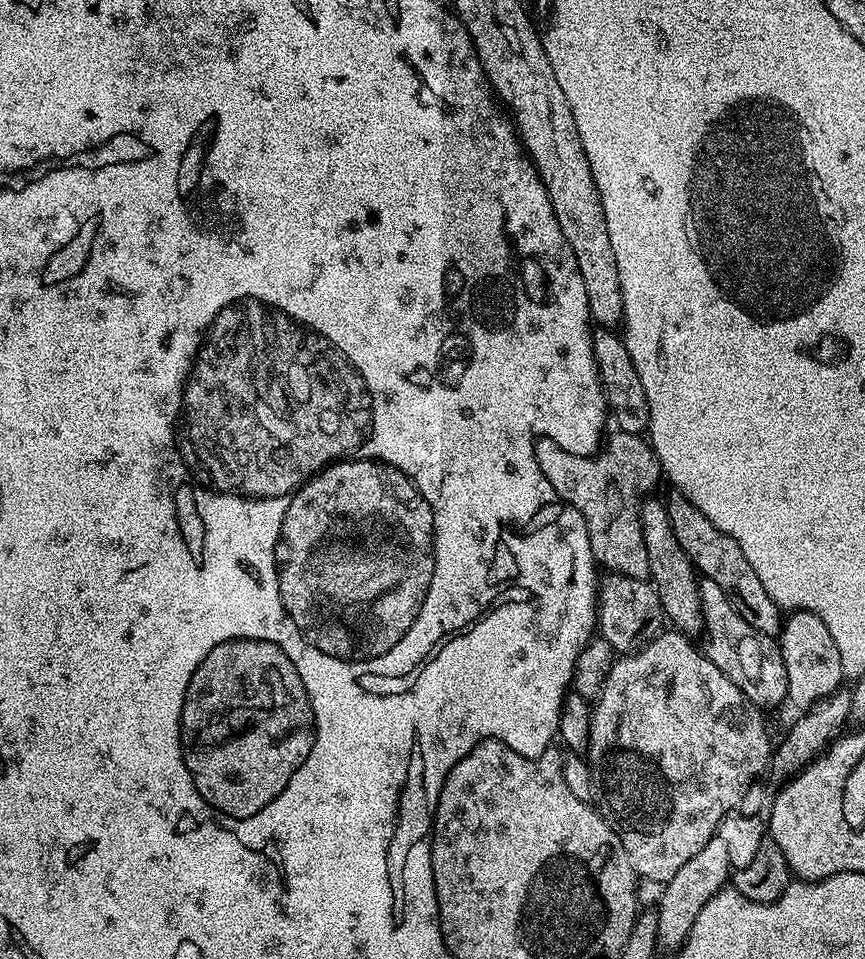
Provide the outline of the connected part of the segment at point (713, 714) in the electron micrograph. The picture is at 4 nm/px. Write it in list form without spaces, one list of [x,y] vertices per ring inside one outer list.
[[[664,630],[649,640],[645,648],[613,659],[612,669],[602,686],[600,697],[590,708],[592,721],[586,759],[592,767],[598,811],[618,834],[622,846],[626,846],[626,854],[630,854],[630,866],[634,866],[637,877],[641,881],[653,880],[657,886],[667,884],[670,878],[674,878],[674,874],[678,874],[681,866],[686,866],[686,862],[690,862],[690,858],[694,858],[694,854],[698,854],[698,850],[702,850],[702,846],[706,846],[706,842],[717,835],[719,828],[716,827],[723,822],[724,815],[739,809],[744,795],[757,783],[759,776],[756,775],[767,764],[769,767],[774,752],[773,741],[768,741],[768,724],[764,721],[765,713],[760,705],[746,698],[746,694],[742,694],[742,690],[738,690],[738,686],[734,686],[734,682],[730,682],[730,678],[726,678],[726,674],[722,674],[722,670],[718,670],[718,666],[714,666],[714,662],[710,662],[710,658],[692,643],[682,632]]]

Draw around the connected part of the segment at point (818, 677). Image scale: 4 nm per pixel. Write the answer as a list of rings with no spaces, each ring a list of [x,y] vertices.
[[[796,610],[789,616],[792,617],[783,621],[778,643],[782,662],[786,666],[787,703],[793,704],[796,710],[803,710],[840,690],[846,677],[842,670],[842,654],[838,654],[838,646],[834,643],[826,622],[822,622],[822,618],[818,618],[818,614],[813,612]]]

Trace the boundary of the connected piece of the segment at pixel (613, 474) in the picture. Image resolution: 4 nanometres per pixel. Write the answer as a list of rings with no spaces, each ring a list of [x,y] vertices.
[[[613,431],[603,441],[602,447],[595,454],[584,455],[578,452],[567,452],[562,450],[552,440],[537,439],[534,447],[536,450],[536,461],[538,470],[544,475],[544,481],[548,483],[549,489],[563,503],[571,504],[574,510],[584,520],[586,534],[590,538],[590,550],[594,554],[597,565],[608,567],[607,571],[612,574],[619,573],[622,576],[648,580],[648,559],[646,558],[646,542],[642,542],[642,530],[636,519],[638,508],[635,503],[628,504],[624,496],[632,496],[635,492],[648,494],[659,480],[662,480],[662,469],[656,453],[652,451],[652,445],[643,435],[635,436],[629,432]]]

